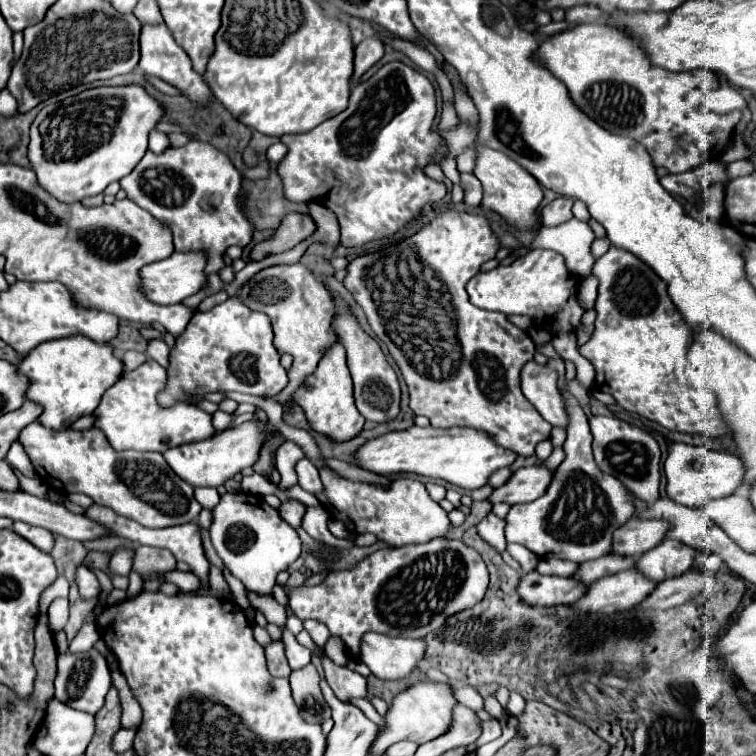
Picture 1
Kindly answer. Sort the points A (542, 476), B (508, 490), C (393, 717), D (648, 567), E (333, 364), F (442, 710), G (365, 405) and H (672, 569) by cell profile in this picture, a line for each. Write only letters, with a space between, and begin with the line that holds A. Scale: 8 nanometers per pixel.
A B
C F
D H
E
G

